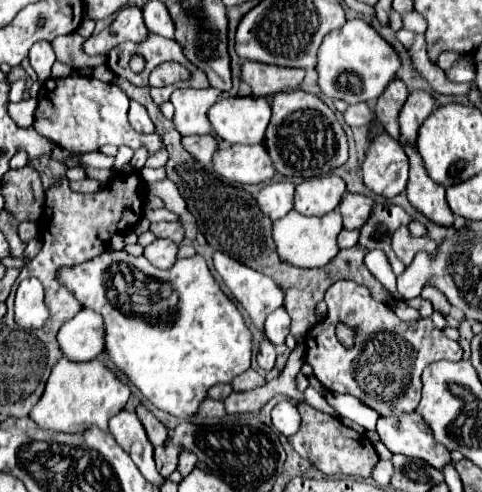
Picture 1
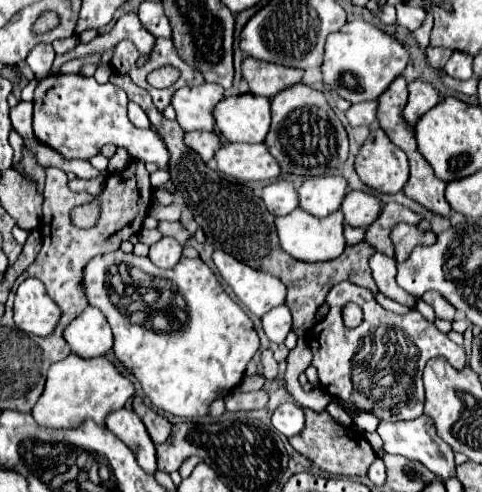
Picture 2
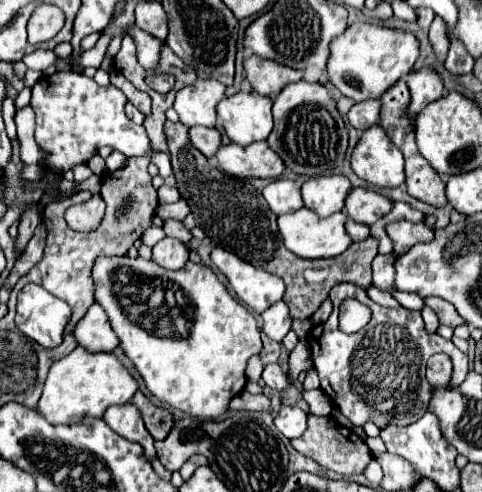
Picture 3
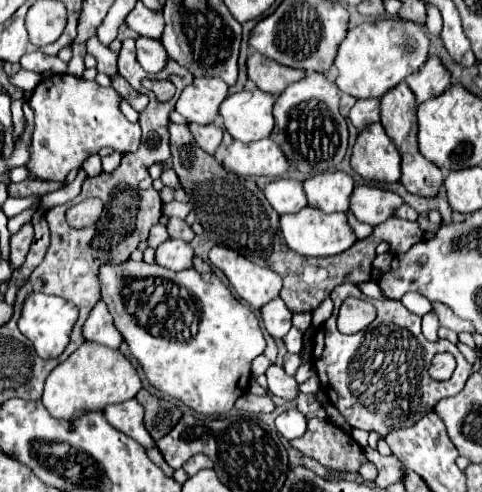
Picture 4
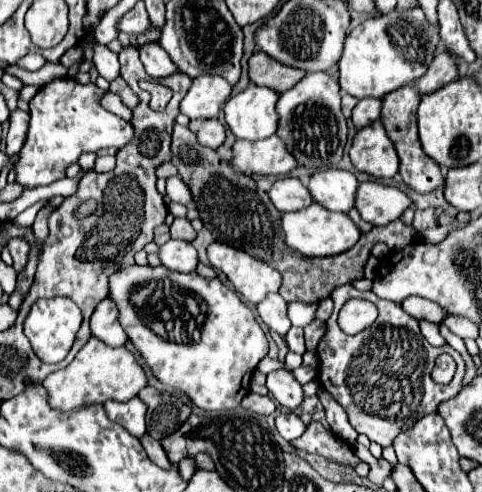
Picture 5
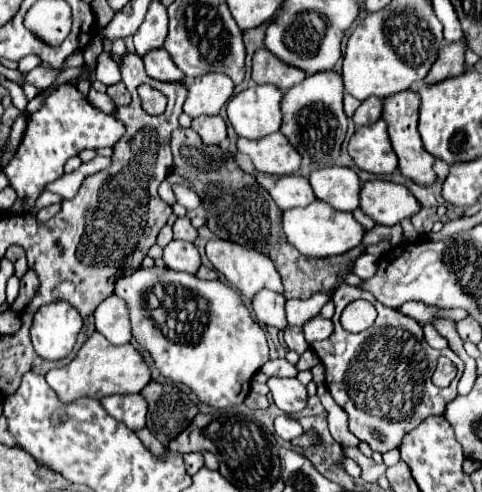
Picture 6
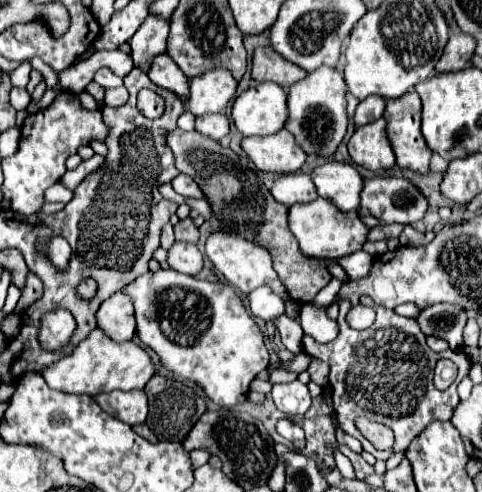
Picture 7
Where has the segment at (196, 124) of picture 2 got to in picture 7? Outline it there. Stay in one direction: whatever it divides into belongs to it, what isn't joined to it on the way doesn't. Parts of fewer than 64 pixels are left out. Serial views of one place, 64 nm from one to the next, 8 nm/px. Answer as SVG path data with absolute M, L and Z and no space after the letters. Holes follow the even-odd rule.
M214 68L190 80L190 96L186 100L186 110L194 116L222 112L230 98L236 94L238 82L230 72Z

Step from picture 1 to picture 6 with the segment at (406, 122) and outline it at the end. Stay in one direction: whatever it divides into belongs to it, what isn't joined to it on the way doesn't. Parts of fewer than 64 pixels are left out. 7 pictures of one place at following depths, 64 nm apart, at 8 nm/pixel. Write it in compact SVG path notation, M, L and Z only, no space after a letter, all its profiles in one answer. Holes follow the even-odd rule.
M446 44L440 50L438 60L434 62L434 66L430 68L428 76L424 78L424 84L438 84L446 78L454 78L460 76L464 72L464 44Z

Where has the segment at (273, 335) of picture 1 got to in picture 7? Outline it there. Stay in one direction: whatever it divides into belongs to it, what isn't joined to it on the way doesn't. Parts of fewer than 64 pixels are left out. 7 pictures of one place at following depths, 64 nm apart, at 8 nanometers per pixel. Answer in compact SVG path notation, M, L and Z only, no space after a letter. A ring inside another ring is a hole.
M256 288L256 292L248 294L248 300L252 314L264 322L272 322L284 314L284 300L270 288Z

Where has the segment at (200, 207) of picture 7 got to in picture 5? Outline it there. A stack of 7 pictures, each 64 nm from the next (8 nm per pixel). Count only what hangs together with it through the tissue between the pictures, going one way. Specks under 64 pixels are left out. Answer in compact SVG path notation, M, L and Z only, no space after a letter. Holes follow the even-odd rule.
M178 176L166 178L166 194L174 202L180 202L180 204L190 204L192 202L192 194L188 192L188 186Z

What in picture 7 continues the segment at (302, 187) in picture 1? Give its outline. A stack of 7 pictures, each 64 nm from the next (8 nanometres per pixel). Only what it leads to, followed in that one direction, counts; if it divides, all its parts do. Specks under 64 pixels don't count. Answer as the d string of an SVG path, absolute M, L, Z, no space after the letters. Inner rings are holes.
M328 162L312 172L312 182L318 196L330 200L338 210L358 210L360 208L360 174L356 168L340 162Z

